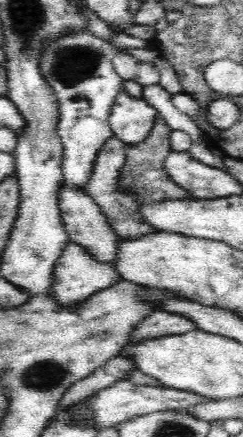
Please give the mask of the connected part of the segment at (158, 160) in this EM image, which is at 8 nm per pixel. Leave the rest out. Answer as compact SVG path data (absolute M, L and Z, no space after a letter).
M159 118L155 121L155 126L148 134L148 142L142 142L140 146L125 146L126 160L117 176L117 186L121 192L133 193L136 196L135 202L142 208L143 205L159 204L161 201L188 201L196 198L190 196L184 187L178 186L170 178L164 168L164 160L170 152L170 132L172 129L168 123Z

